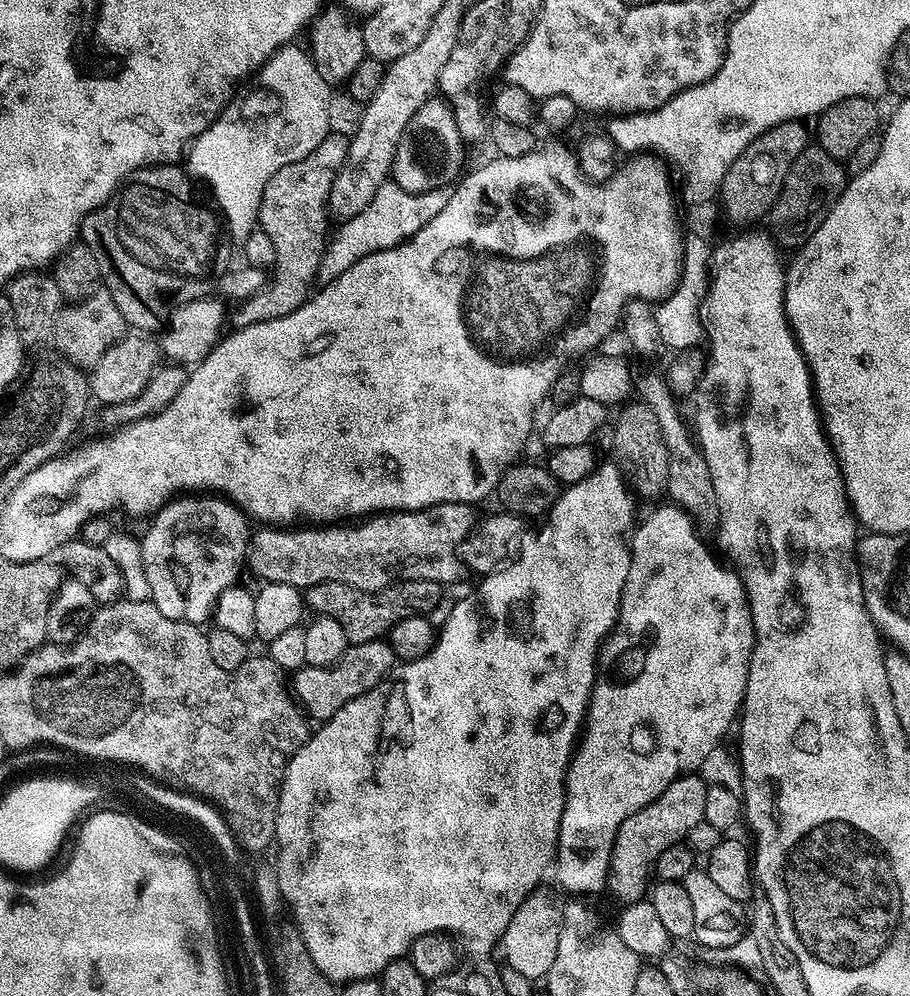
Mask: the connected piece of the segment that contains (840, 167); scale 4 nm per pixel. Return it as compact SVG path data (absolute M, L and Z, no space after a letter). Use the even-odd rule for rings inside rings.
M809 146L802 150L802 154L798 154L786 174L780 197L776 199L770 213L770 232L781 249L803 248L805 242L816 233L818 226L822 226L822 222L848 187L849 179L845 165L818 146Z

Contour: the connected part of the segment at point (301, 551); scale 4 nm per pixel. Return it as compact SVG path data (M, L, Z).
M435 504L429 508L420 508L416 512L382 512L379 514L369 515L367 518L361 519L359 522L328 522L323 526L308 526L312 528L296 528L300 526L260 526L260 528L251 533L248 542L248 554L246 557L247 571L252 571L254 575L264 584L285 584L286 586L294 586L301 590L307 590L325 584L326 582L342 582L354 586L363 592L381 592L380 584L376 584L376 572L380 572L380 580L388 580L388 576L396 576L396 572L404 572L404 576L416 576L416 572L432 572L432 556L436 556L436 552L453 552L459 549L460 543L468 537L468 533L472 531L477 523L477 509L470 504Z

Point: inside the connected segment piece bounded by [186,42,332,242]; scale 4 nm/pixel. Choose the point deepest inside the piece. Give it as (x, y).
(281, 116)

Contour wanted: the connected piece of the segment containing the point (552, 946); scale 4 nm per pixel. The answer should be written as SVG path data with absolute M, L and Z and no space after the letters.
M537 890L531 893L510 920L504 932L500 950L504 962L512 970L519 971L531 980L545 979L557 958L559 935L564 921L564 907L554 895Z

